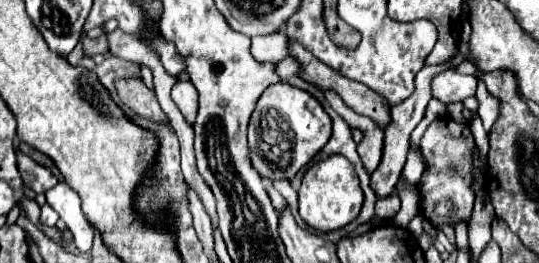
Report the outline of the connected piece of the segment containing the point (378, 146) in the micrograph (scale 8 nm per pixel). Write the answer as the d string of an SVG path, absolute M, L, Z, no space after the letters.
M331 90L323 92L329 100L329 104L333 106L333 110L347 122L353 124L355 128L363 130L363 140L357 146L357 152L363 160L363 166L369 174L373 174L373 170L379 166L381 162L381 152L383 152L383 130L379 126L375 126L373 120L367 120L367 116L359 116L357 112L351 112L351 108L347 108L339 96Z

